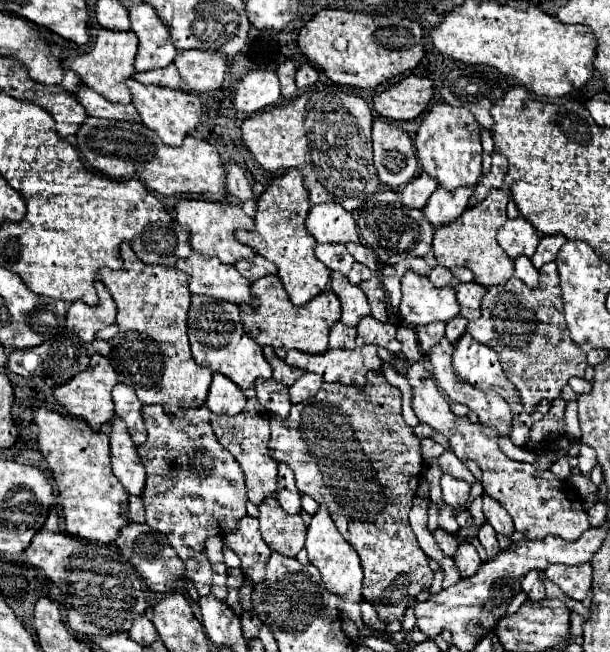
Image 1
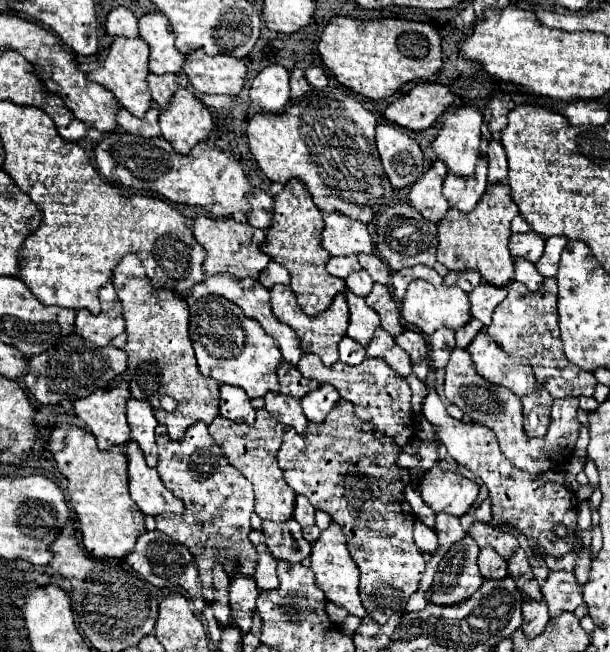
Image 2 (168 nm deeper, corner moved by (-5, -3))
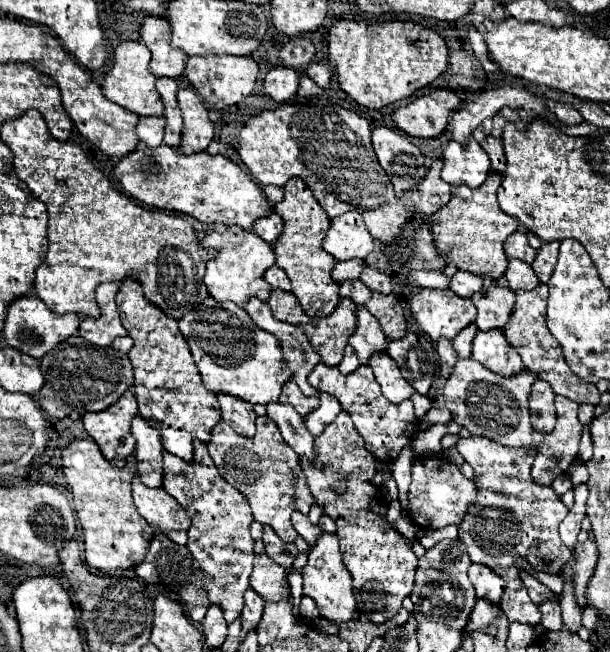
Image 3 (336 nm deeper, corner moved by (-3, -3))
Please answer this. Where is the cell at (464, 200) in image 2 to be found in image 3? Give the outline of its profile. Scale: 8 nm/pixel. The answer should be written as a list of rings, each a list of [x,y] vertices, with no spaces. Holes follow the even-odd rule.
[[[469,138],[465,146],[451,140],[443,152],[443,160],[445,166],[441,178],[451,186],[465,184],[469,188],[477,188],[485,182],[491,168],[487,152],[475,138]]]

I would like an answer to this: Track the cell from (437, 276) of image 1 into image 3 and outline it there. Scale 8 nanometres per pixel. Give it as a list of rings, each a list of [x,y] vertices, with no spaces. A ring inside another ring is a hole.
[[[459,270],[459,272],[451,278],[451,286],[449,286],[449,288],[451,288],[457,296],[471,298],[475,292],[481,290],[481,286],[483,286],[483,278],[481,278],[481,276]]]

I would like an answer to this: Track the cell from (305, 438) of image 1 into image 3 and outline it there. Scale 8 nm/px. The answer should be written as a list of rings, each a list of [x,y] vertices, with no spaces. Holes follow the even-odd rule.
[[[341,412],[337,416],[337,420],[333,424],[329,424],[329,428],[325,428],[325,432],[315,438],[315,448],[317,448],[317,464],[309,464],[307,460],[301,460],[301,470],[307,476],[309,490],[315,496],[315,502],[321,504],[325,508],[325,514],[329,518],[333,518],[335,524],[337,524],[335,534],[339,538],[343,564],[345,564],[345,568],[349,570],[349,574],[353,578],[353,594],[355,594],[355,600],[357,600],[357,610],[363,612],[373,624],[383,624],[399,612],[401,600],[405,596],[409,596],[409,592],[413,590],[413,578],[415,578],[415,570],[417,570],[417,556],[413,554],[409,540],[405,540],[393,528],[389,528],[385,532],[387,522],[369,510],[369,502],[381,498],[381,488],[371,486],[370,482],[370,479],[377,472],[375,468],[377,460],[375,460],[375,456],[369,456],[369,452],[365,450],[363,440],[359,436],[359,432],[355,432],[353,422],[349,420],[347,412]],[[337,481],[343,482],[347,486],[347,490],[343,494],[335,494],[331,490],[331,486]]]

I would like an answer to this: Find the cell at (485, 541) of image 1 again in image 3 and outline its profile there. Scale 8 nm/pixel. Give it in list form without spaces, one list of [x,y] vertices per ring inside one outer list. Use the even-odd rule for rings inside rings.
[[[471,564],[467,574],[477,592],[477,598],[489,604],[499,604],[501,594],[505,590],[505,582],[501,580],[501,576],[497,576],[491,568],[485,568],[483,564]]]

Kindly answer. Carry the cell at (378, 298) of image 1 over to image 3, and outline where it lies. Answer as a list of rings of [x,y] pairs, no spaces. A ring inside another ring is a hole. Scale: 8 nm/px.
[[[373,292],[371,300],[365,304],[365,308],[379,320],[381,330],[389,340],[403,338],[407,334],[407,322],[403,314],[403,306],[395,294],[381,296]]]

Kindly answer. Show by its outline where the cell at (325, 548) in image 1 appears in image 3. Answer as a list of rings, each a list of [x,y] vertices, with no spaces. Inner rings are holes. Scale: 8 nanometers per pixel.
[[[323,534],[317,546],[311,548],[307,556],[307,564],[303,568],[303,596],[313,598],[321,616],[331,622],[341,624],[353,616],[357,604],[353,598],[353,590],[351,590],[351,576],[343,568],[343,560],[341,560],[341,552],[339,552],[335,534]]]

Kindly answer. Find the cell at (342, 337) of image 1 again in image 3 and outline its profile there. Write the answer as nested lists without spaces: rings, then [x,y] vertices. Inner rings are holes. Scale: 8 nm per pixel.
[[[347,346],[347,348],[345,348],[345,356],[343,356],[343,362],[339,364],[339,370],[341,370],[343,374],[351,374],[351,372],[353,372],[357,366],[359,366],[357,354],[353,352],[353,348],[351,348],[351,346]]]

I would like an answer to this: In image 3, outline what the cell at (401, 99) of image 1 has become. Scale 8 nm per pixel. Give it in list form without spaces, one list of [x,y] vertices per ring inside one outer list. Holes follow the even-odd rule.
[[[431,90],[431,94],[393,112],[399,130],[415,138],[437,138],[445,132],[449,114],[459,106],[459,96],[451,90]]]

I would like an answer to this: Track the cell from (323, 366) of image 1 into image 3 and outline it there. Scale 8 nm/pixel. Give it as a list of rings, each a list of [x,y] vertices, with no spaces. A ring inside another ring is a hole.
[[[319,362],[309,376],[309,384],[319,392],[333,394],[339,400],[341,408],[351,416],[357,432],[363,436],[365,448],[381,462],[393,462],[397,454],[413,440],[419,420],[413,412],[411,400],[405,400],[405,404],[389,404],[381,394],[381,388],[369,366],[359,366],[351,376],[345,376],[339,372],[339,368]]]

